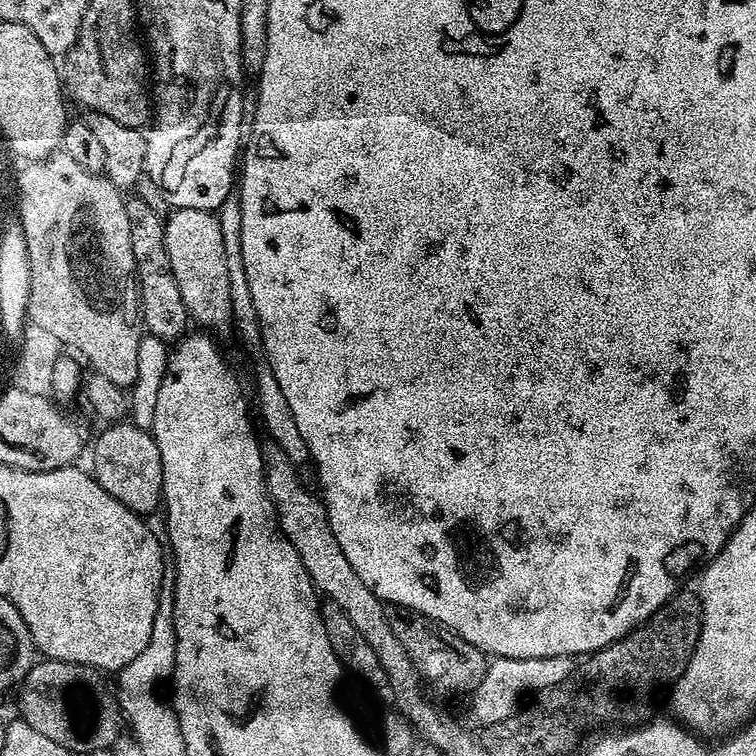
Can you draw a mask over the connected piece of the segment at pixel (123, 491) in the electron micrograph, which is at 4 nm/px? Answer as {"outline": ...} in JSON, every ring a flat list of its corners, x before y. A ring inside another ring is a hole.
{"outline":[[112,422,92,448,91,475,106,494,137,514,147,514,162,504,162,454,158,454,156,437,147,428,131,422]]}

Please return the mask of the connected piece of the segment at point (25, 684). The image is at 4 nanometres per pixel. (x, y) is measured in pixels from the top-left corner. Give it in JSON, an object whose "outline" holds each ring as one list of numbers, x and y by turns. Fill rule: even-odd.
{"outline":[[44,658,33,663,18,688,19,719,46,734,46,738,58,742,58,746,66,746,70,754,111,749,120,736,122,713,113,693,104,689,104,680,100,676,103,675,86,662]]}

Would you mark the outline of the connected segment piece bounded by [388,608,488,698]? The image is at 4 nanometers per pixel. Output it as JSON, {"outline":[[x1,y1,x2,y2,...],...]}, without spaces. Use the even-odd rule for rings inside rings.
{"outline":[[400,608,398,614,400,616,389,615,390,630,394,630,398,642,402,642,406,654,410,654,414,666,420,672,421,681,433,697,461,696,464,698,479,686,488,669,485,653,470,646,470,642,466,642,446,626,442,626,414,610]]}

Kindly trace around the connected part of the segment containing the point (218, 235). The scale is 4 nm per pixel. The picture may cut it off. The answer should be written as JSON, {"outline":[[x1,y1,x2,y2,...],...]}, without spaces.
{"outline":[[173,207,164,222,164,241,166,254,170,254,170,270,174,270,174,279,178,282,178,290,182,294,182,302,186,306,189,317,196,320,201,329,209,333,224,332,233,327,232,303,230,302,230,274,226,245,222,242,222,226,216,212,194,210,193,208]]}

